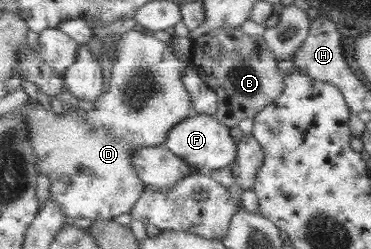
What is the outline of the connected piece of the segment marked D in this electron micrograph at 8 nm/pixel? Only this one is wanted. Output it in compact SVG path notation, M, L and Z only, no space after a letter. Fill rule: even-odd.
M139 28L123 35L117 43L115 57L109 87L96 99L95 109L55 114L40 103L23 105L22 116L28 125L31 146L35 148L35 156L39 156L39 172L49 177L49 197L61 206L69 221L81 218L111 220L119 214L130 214L147 186L135 169L133 152L141 146L165 145L176 124L183 123L195 113L193 95L183 81L187 68L194 67L193 61L184 62L170 41L163 42L152 32Z

